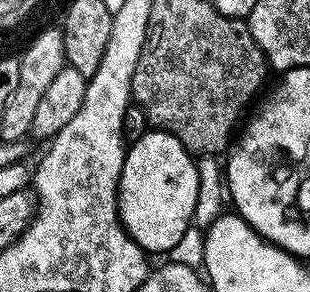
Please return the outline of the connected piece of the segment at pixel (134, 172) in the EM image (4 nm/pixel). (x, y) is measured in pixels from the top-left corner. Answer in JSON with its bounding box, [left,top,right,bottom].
[117,130,200,254]

